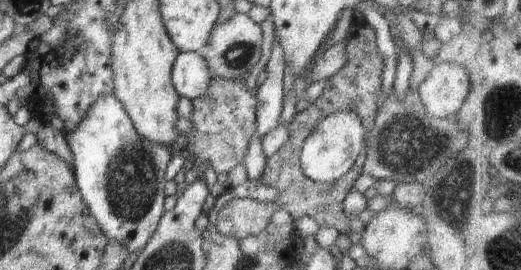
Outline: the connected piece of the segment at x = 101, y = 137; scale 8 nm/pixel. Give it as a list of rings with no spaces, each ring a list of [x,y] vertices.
[[[113,92],[100,96],[86,112],[84,120],[76,126],[74,132],[64,132],[68,148],[74,156],[74,166],[72,170],[78,190],[84,200],[84,204],[88,206],[90,214],[94,220],[100,224],[100,228],[104,230],[104,236],[108,242],[116,240],[120,244],[124,244],[124,248],[130,254],[139,253],[144,250],[144,246],[148,244],[148,240],[154,230],[158,228],[159,220],[164,216],[164,184],[166,184],[165,170],[173,157],[174,148],[164,146],[164,144],[154,144],[148,142],[140,136],[140,132],[136,132],[134,124],[124,106],[118,102],[118,98]]]

